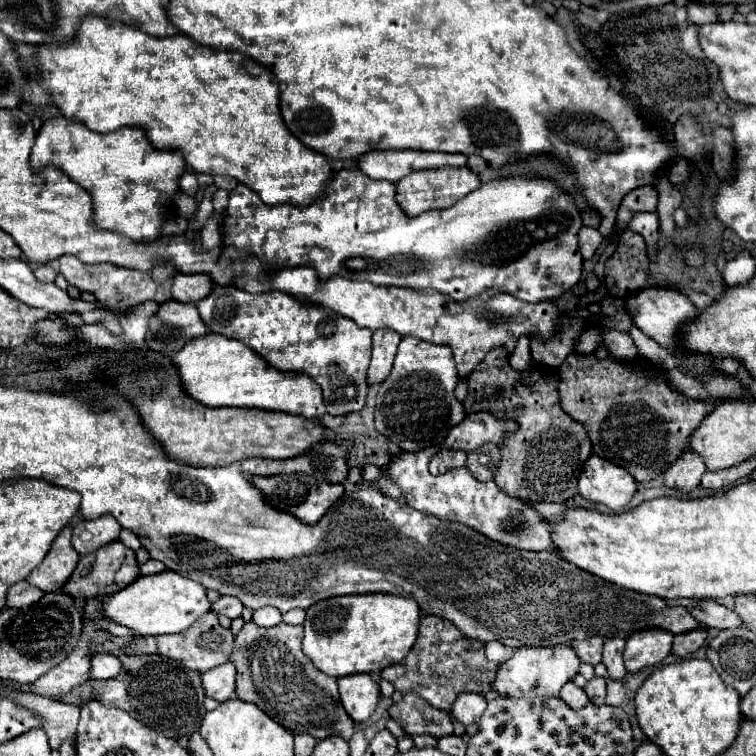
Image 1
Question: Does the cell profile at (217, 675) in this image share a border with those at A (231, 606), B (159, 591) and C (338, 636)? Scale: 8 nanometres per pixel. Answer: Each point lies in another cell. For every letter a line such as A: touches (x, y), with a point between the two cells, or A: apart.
A: apart
B: apart
C: apart

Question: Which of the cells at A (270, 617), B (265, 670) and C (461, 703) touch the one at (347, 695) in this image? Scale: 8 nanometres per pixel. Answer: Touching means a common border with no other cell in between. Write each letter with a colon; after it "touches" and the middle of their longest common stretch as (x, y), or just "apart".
A: apart
B: touches (342, 705)
C: apart

